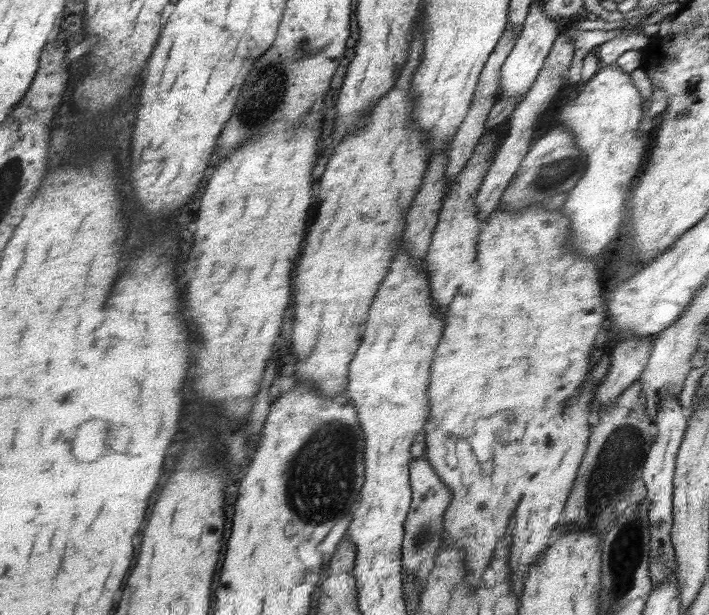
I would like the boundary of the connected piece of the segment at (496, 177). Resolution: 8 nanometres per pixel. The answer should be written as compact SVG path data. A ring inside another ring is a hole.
M560 33L543 70L539 72L539 76L534 82L534 86L527 92L526 98L520 101L520 104L517 104L514 111L510 114L508 118L508 133L503 135L502 143L498 148L498 154L495 156L495 160L491 164L487 175L483 178L483 184L475 198L479 219L482 222L488 220L488 217L499 208L502 202L501 196L516 172L518 172L523 158L528 154L534 142L532 136L534 136L536 120L550 106L552 98L556 96L558 90L567 82L568 67L571 65L574 55L574 44L568 40L566 34Z

